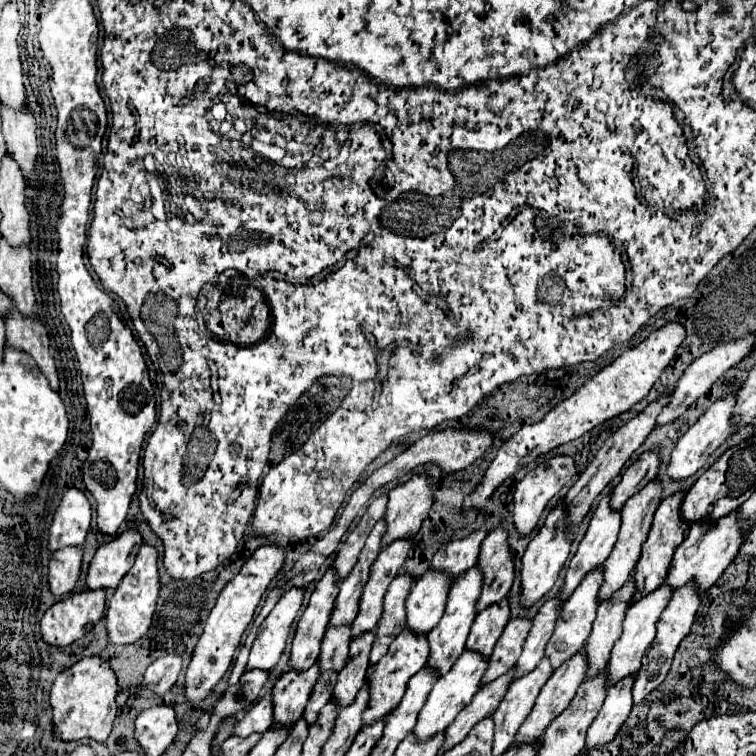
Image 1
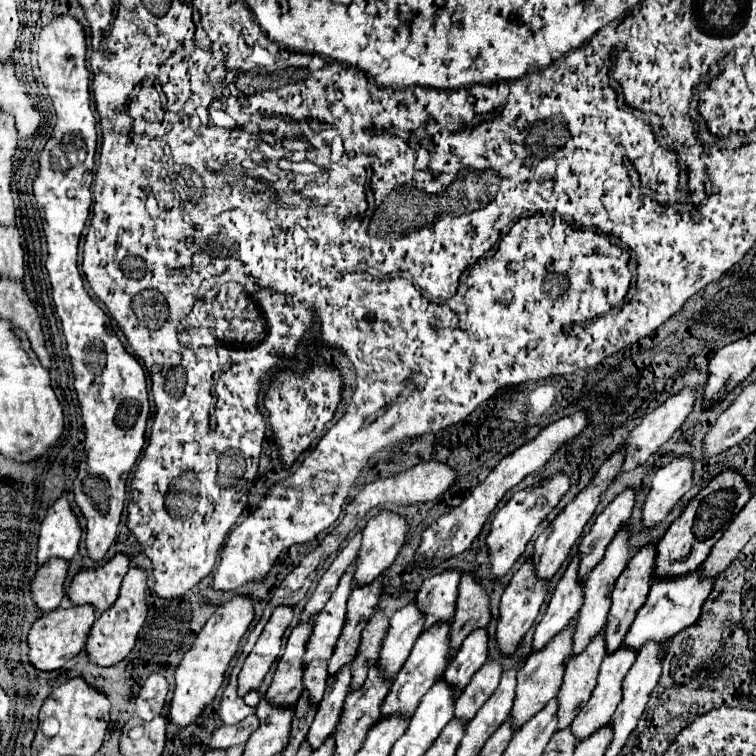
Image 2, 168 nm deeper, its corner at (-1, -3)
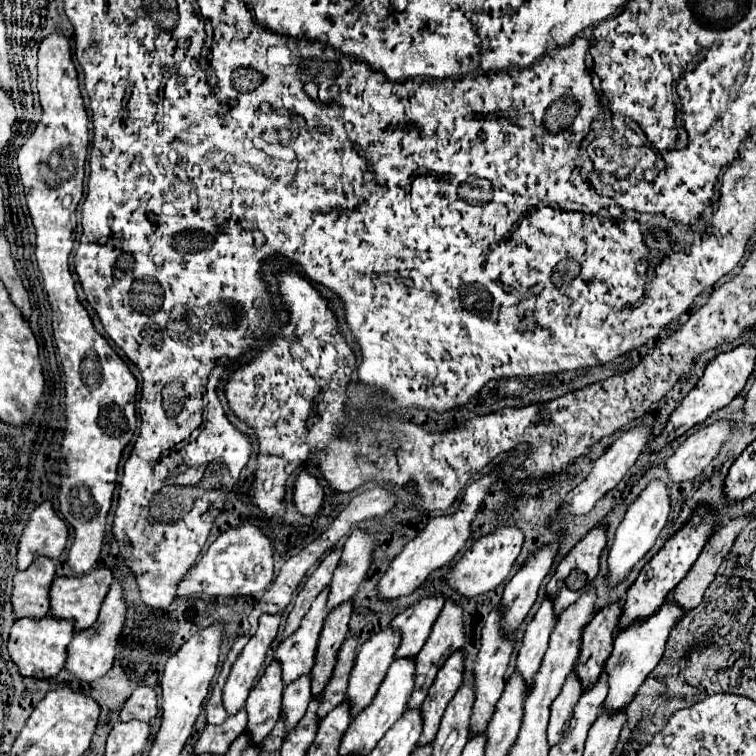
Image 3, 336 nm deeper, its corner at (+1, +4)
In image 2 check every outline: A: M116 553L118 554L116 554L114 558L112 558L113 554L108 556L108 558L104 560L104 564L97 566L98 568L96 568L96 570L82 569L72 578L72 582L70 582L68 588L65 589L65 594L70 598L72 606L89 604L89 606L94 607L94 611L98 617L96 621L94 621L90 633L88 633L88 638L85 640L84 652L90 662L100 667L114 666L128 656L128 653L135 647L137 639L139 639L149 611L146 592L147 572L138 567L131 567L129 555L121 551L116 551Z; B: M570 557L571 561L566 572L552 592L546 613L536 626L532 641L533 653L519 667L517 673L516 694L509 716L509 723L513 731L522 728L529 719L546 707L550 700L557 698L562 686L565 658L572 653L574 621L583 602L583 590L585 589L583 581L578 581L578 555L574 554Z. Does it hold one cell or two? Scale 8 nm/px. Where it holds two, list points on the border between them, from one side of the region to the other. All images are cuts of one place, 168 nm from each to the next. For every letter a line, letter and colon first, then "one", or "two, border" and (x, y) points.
A: two, border (130, 566), (122, 578), (117, 597), (98, 616)
B: two, border (573, 622), (560, 631), (543, 648), (533, 652)

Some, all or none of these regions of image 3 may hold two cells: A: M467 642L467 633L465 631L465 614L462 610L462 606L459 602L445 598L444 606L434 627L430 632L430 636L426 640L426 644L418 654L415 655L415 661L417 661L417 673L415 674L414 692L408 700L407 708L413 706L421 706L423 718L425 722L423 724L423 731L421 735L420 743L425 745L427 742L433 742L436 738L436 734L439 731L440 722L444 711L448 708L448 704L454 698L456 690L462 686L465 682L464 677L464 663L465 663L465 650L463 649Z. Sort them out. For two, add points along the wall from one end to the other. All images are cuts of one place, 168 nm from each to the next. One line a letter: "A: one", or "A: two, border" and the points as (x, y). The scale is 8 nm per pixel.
A: two, border (462, 648), (457, 648), (439, 668), (421, 705)

